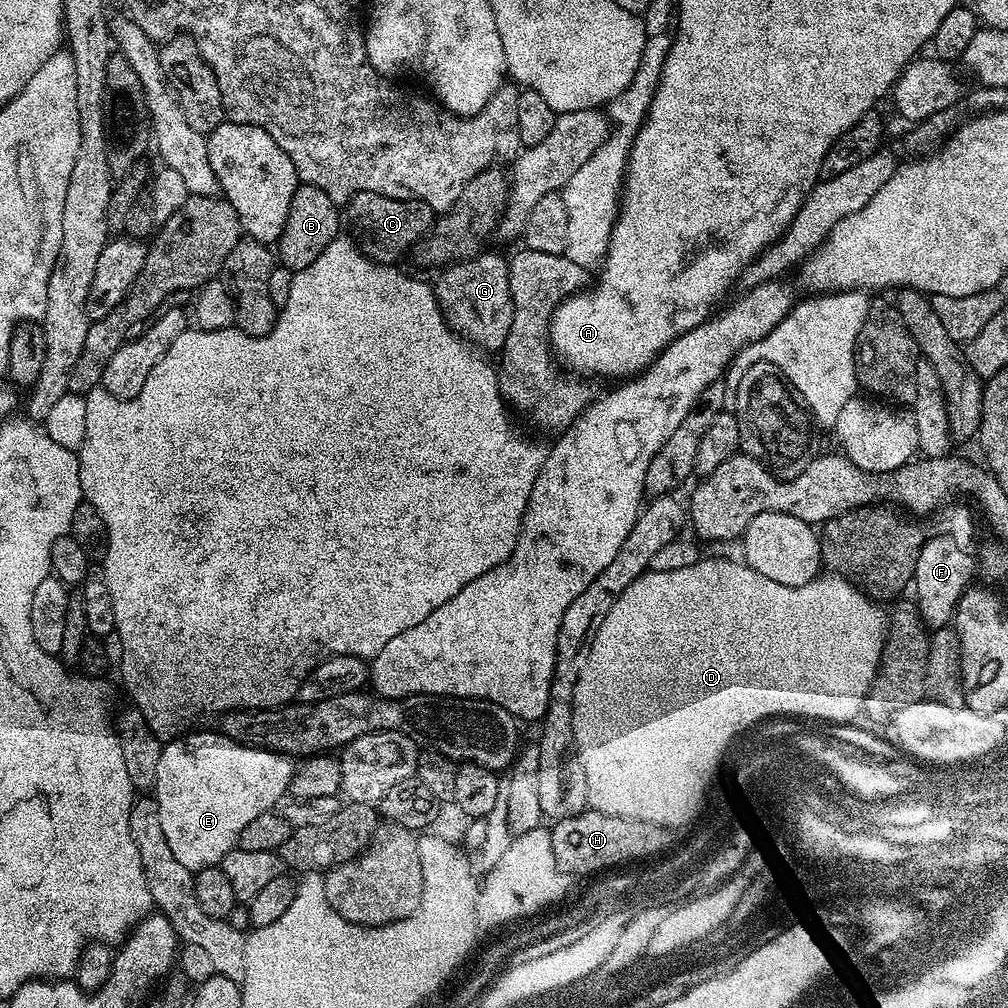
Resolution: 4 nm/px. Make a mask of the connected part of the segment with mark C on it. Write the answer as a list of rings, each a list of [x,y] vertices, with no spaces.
[[[359,192],[346,205],[346,224],[352,227],[351,235],[360,251],[376,263],[389,266],[400,262],[396,260],[403,258],[408,247],[409,251],[427,237],[433,219],[432,208],[420,200],[386,198],[373,192]]]

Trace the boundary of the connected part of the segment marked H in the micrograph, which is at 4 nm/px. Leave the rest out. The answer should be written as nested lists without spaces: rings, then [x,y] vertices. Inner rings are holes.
[[[591,810],[557,820],[551,827],[550,835],[557,866],[565,872],[582,876],[600,874],[598,872],[603,868],[616,870],[621,867],[619,864],[628,864],[631,860],[644,860],[647,856],[658,855],[659,852],[667,853],[674,836],[671,828]]]

